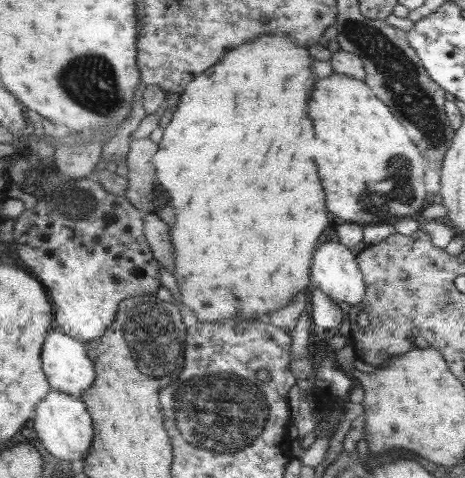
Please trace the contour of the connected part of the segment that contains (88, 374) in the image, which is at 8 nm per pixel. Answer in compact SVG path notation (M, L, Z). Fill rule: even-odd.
M63 330L49 332L48 339L44 345L44 371L48 376L51 388L63 391L74 397L83 398L85 391L93 387L97 380L96 364L88 354L88 346L83 342L74 340Z

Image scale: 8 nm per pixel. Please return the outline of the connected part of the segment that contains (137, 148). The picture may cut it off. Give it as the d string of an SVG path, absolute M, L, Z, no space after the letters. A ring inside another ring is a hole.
M148 138L131 141L127 162L129 183L125 196L143 215L155 214L171 227L175 224L169 202L171 198L155 180L152 158L157 149L158 146Z

